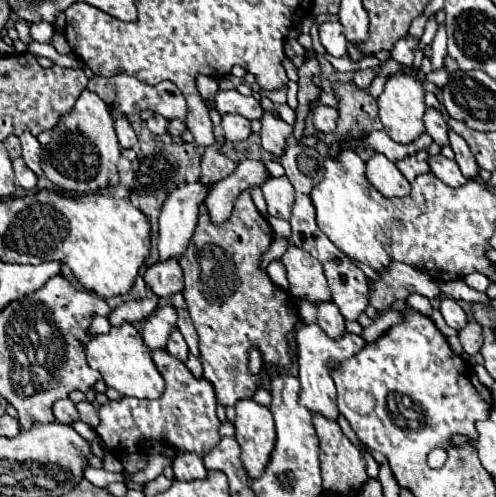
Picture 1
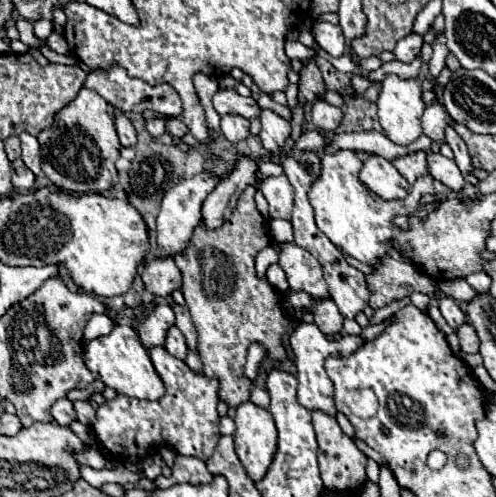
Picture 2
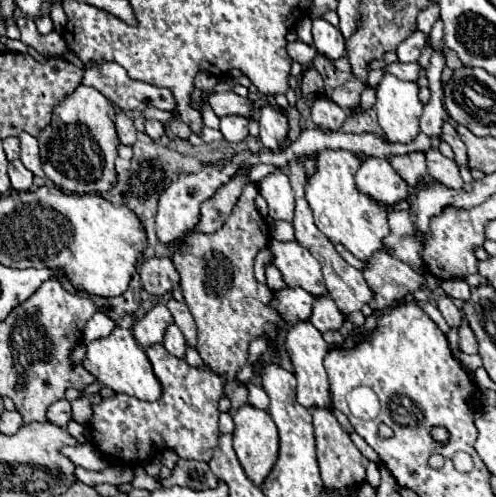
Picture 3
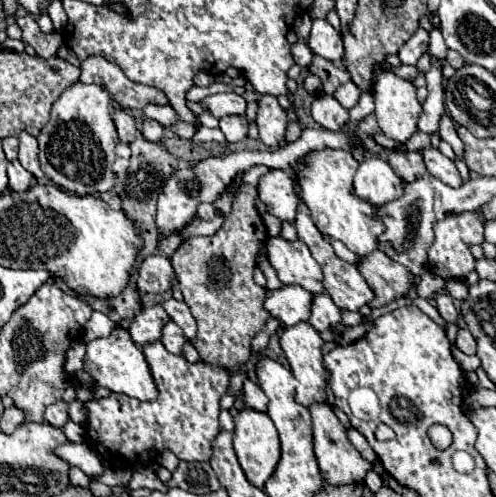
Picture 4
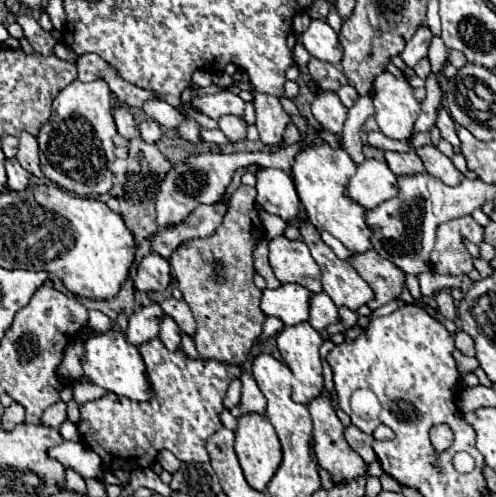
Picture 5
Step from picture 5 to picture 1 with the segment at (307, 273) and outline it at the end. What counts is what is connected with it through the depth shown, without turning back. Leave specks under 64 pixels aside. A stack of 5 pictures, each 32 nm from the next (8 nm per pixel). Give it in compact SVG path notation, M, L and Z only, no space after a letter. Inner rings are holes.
M290 244L286 254L282 256L282 262L288 270L290 292L294 296L314 302L314 304L332 300L322 264L314 256Z

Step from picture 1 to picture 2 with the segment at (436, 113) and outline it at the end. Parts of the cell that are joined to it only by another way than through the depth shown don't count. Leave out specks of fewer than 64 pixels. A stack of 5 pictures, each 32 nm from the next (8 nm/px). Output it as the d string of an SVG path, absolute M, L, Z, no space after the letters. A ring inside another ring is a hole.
M436 100L434 104L430 104L426 110L424 110L424 116L422 116L422 128L424 128L424 134L430 136L434 142L438 144L444 144L444 130L448 126L448 120L446 120L446 112L442 108L442 104Z

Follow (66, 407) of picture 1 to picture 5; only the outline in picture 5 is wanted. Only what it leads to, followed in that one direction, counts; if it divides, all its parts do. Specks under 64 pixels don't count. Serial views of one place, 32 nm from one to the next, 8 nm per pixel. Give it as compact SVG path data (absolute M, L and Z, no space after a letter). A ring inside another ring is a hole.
M56 402L52 406L48 406L42 414L42 424L52 426L52 428L60 428L60 424L66 420L66 402Z

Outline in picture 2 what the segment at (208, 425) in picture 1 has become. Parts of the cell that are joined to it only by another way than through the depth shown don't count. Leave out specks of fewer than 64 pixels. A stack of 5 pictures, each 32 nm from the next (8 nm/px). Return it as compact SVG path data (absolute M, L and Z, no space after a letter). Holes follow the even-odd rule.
M162 346L150 350L156 372L166 384L166 394L160 400L136 400L128 396L118 396L106 400L106 404L96 410L96 424L92 426L98 444L114 458L124 460L128 456L148 456L150 450L158 446L168 446L184 456L196 456L208 460L220 440L220 416L216 412L218 404L218 384L204 374L192 372L182 360L170 356Z

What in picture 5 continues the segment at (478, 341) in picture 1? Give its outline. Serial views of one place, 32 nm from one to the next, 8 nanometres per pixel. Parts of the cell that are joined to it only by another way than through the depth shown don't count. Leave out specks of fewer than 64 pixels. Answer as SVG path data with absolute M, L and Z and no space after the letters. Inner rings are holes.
M458 330L454 338L456 338L456 348L458 348L462 354L468 354L468 356L474 354L474 340L470 338L470 334L466 334L464 330Z

